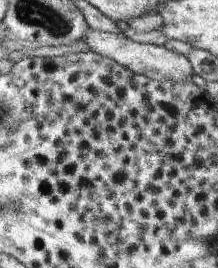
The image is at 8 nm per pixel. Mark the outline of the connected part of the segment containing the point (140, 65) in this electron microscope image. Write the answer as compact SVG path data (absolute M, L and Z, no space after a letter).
M90 29L82 39L88 45L90 51L99 55L114 59L117 63L131 68L131 71L147 76L152 80L162 82L163 80L173 80L174 82L191 82L191 64L182 54L177 54L171 50L153 44L142 44L132 41L122 33L107 33L100 30Z

